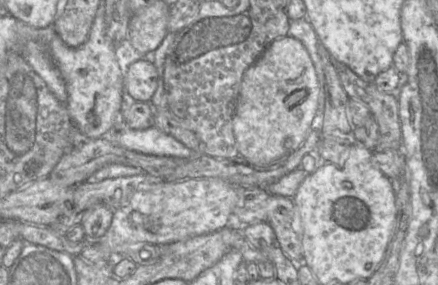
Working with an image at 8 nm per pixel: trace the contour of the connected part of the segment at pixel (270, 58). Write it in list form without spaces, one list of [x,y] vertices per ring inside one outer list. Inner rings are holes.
[[[288,35],[275,39],[243,74],[233,115],[239,155],[257,166],[291,155],[314,127],[319,91],[315,68],[303,43]]]

